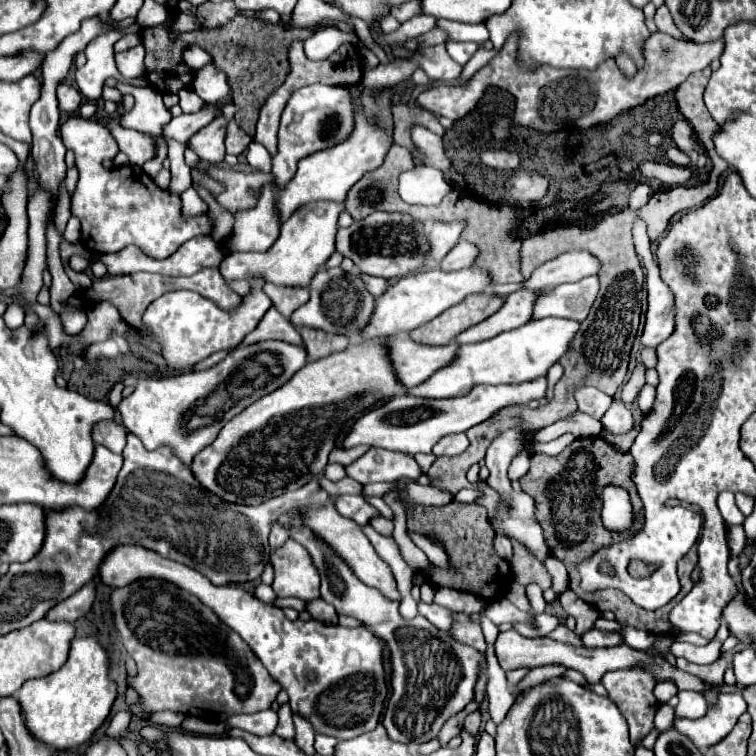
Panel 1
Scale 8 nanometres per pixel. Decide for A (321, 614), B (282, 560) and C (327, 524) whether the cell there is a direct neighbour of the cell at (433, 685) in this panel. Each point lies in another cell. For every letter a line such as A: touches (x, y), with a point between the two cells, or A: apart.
A: touches (331, 604)
B: touches (312, 563)
C: touches (344, 560)

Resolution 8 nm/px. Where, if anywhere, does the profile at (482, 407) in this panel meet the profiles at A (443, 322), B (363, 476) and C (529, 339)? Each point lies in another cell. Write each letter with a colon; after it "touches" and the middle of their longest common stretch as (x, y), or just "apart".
A: apart
B: touches (393, 451)
C: touches (473, 387)

